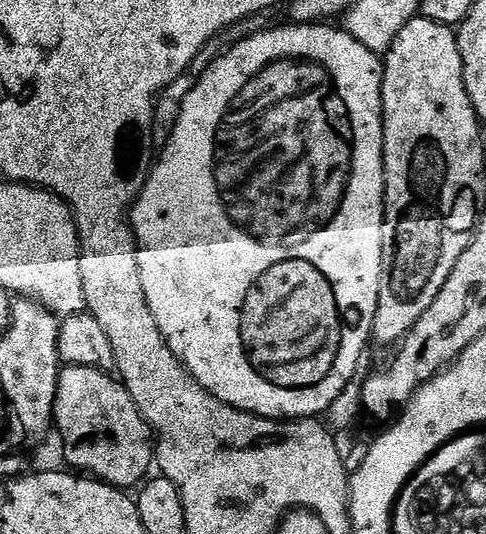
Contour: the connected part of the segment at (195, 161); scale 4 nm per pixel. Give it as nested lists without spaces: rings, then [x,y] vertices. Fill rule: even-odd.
[[[331,23],[284,24],[280,29],[263,27],[258,33],[250,33],[248,37],[242,37],[234,45],[224,49],[219,57],[208,66],[207,70],[209,71],[219,71],[219,75],[206,75],[207,77],[219,77],[219,95],[187,95],[184,98],[183,106],[179,111],[179,118],[171,132],[171,138],[167,141],[166,147],[158,154],[159,162],[152,167],[147,181],[145,177],[133,204],[130,206],[129,229],[133,234],[134,244],[137,246],[135,249],[137,271],[141,279],[141,291],[145,295],[149,311],[153,315],[165,343],[171,348],[171,354],[183,364],[191,378],[206,393],[210,393],[221,403],[240,409],[243,413],[254,413],[256,417],[270,417],[272,419],[315,419],[326,414],[334,400],[341,395],[341,391],[345,390],[345,385],[349,383],[355,372],[357,359],[360,358],[362,352],[368,351],[369,344],[367,341],[369,342],[372,338],[371,328],[375,318],[376,303],[379,301],[379,276],[383,262],[383,248],[381,247],[381,231],[383,230],[381,220],[383,208],[383,115],[381,112],[383,78],[381,76],[380,58],[357,43],[344,28],[334,29],[334,24]]]

